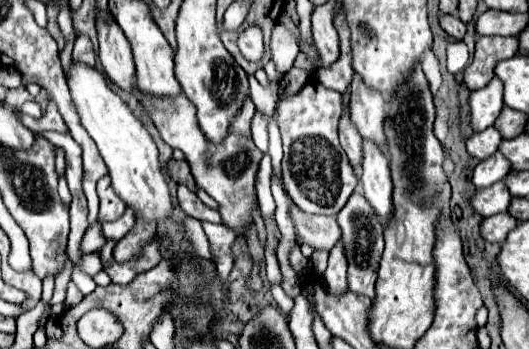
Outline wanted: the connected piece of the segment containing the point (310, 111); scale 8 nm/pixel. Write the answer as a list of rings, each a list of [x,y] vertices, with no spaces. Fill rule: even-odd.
[[[311,79],[297,95],[281,101],[277,105],[277,113],[279,113],[279,129],[281,129],[281,137],[283,137],[283,187],[287,191],[287,195],[293,199],[293,203],[309,213],[309,215],[337,215],[349,195],[353,193],[355,185],[357,185],[357,177],[353,173],[353,167],[349,165],[349,159],[345,157],[345,151],[339,145],[339,135],[337,135],[337,127],[339,127],[339,119],[343,115],[343,95],[323,87],[319,81]]]

